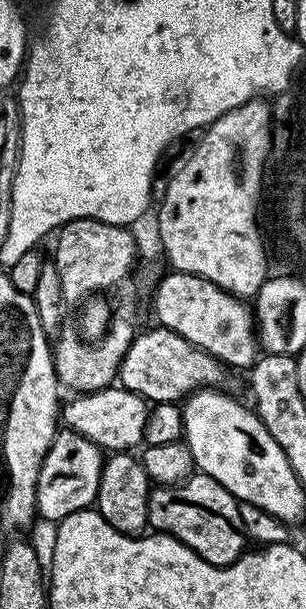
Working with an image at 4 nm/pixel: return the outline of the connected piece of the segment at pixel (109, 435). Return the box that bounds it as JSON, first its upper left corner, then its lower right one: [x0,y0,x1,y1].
[63,385,150,453]

